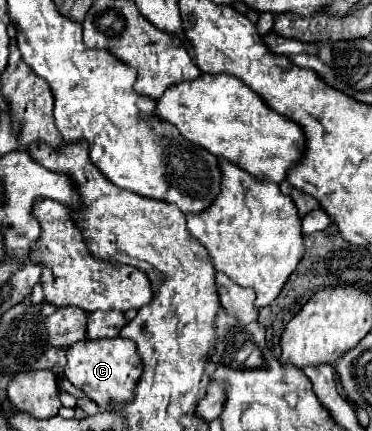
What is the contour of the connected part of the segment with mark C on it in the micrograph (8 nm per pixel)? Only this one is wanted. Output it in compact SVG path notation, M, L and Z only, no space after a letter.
M123 337L103 339L103 341L87 339L67 349L65 377L105 411L131 403L141 375L143 375L143 361L137 353L137 345L131 339Z

